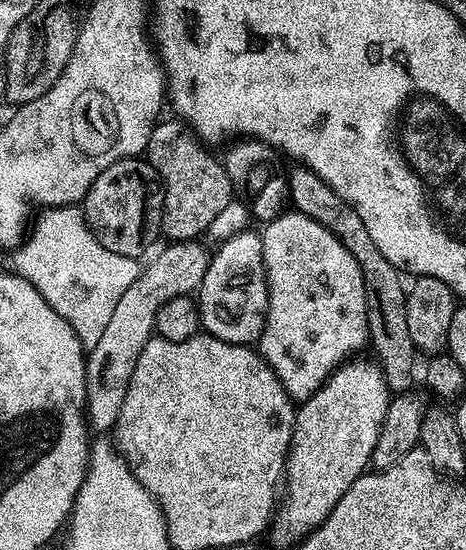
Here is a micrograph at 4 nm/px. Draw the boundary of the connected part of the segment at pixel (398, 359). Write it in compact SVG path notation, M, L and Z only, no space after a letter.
M295 165L292 171L286 172L287 198L294 210L300 211L305 217L313 217L325 229L329 229L357 257L361 265L361 273L365 281L365 297L367 298L367 333L370 350L375 350L379 367L387 381L387 388L393 393L409 391L413 387L411 378L415 375L415 358L417 352L413 345L413 337L409 337L409 324L405 322L407 308L407 292L405 282L399 274L400 268L393 266L377 249L369 229L365 229L365 221L357 217L357 209L349 205L347 199L341 198L330 185L317 173L307 167Z

